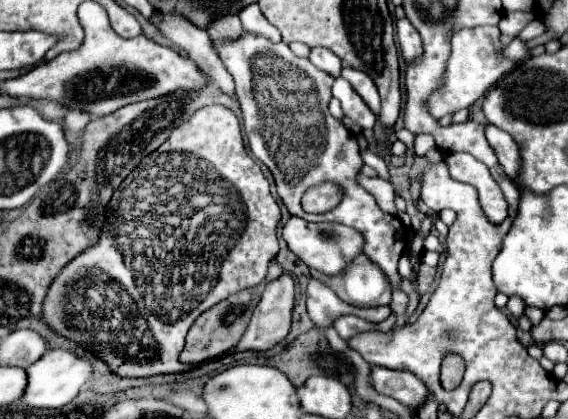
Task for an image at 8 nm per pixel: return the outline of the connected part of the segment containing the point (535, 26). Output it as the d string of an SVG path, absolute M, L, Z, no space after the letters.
M532 20L532 22L528 22L526 24L526 28L518 34L518 38L522 38L522 40L532 40L532 38L538 38L540 34L544 34L544 24L540 22L540 20Z

